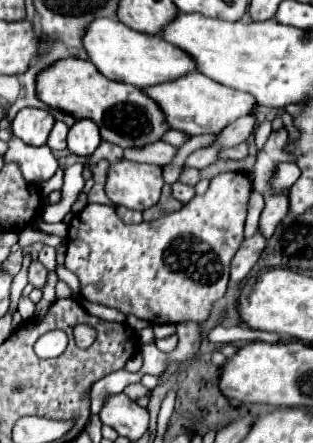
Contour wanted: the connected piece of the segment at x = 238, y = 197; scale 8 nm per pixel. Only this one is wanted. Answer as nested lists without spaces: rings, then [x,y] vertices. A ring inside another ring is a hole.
[[[225,172],[211,180],[209,190],[203,196],[191,198],[181,210],[151,222],[125,224],[115,214],[113,206],[87,204],[87,208],[75,214],[69,224],[65,268],[77,274],[81,280],[81,296],[91,302],[117,308],[123,314],[135,314],[153,324],[177,324],[181,320],[203,322],[207,320],[213,302],[227,290],[229,262],[243,242],[249,194],[251,178],[247,174]]]

